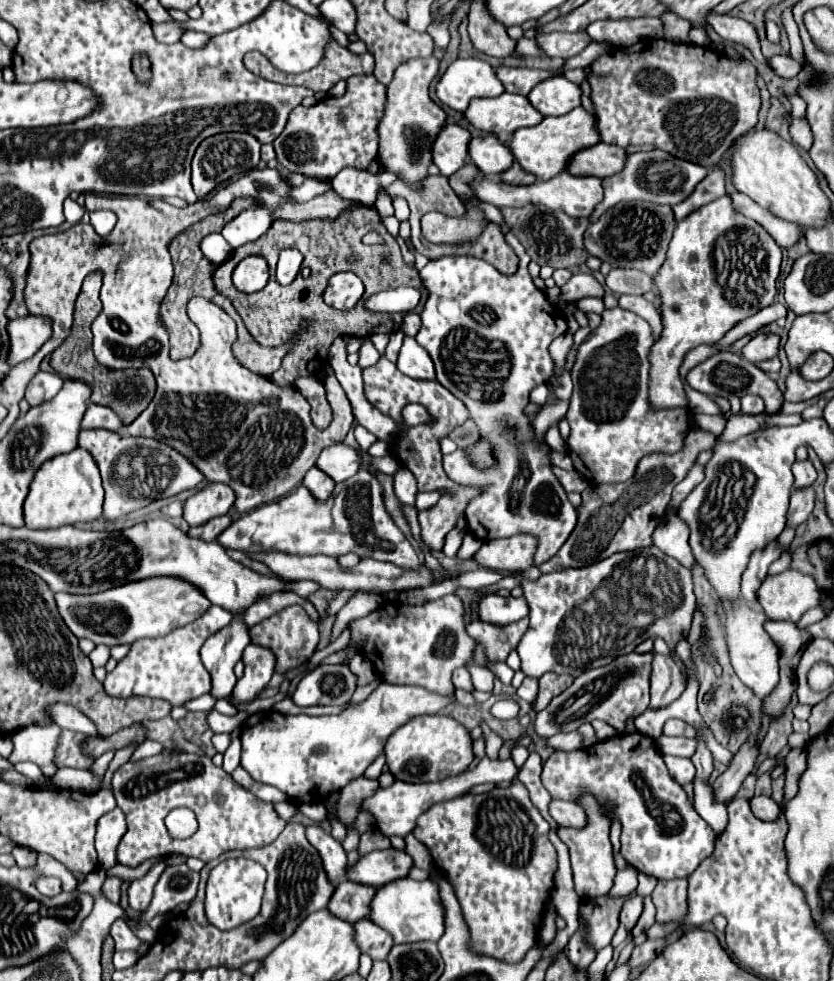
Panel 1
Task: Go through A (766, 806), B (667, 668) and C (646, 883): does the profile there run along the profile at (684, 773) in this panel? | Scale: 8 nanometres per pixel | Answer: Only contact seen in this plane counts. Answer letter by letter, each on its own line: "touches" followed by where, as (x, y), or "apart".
A: apart
B: apart
C: apart

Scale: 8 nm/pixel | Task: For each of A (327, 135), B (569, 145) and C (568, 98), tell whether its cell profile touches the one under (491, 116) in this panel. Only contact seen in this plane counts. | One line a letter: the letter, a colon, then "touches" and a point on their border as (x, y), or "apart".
A: apart
B: touches (524, 127)
C: touches (534, 107)

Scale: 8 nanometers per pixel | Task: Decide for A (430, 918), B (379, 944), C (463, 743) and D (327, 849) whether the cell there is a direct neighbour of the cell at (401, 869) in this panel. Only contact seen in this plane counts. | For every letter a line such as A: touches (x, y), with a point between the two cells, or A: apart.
A: touches (391, 880)
B: apart
C: apart
D: touches (345, 871)

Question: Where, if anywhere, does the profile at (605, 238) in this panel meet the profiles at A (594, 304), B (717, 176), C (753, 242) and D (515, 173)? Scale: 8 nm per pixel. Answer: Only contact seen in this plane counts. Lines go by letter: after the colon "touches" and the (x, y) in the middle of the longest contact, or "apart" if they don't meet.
A: apart
B: touches (673, 214)
C: touches (667, 250)
D: apart

